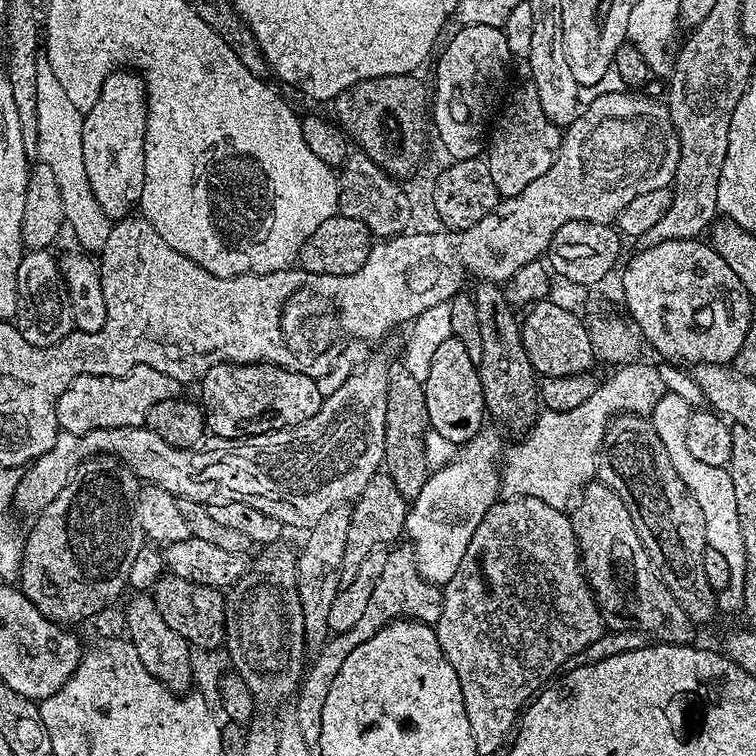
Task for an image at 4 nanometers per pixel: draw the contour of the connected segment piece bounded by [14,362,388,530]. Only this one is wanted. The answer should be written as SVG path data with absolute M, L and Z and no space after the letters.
M363 365L353 376L346 378L334 394L325 396L318 414L305 424L293 428L284 428L280 432L267 432L261 436L250 436L247 440L216 440L209 448L175 448L168 442L162 442L153 428L141 426L138 428L95 428L85 436L61 432L54 446L46 450L37 460L23 469L20 482L16 487L14 504L17 509L35 518L40 515L62 490L72 481L72 477L84 467L86 461L103 454L115 458L121 464L132 464L138 476L151 477L154 484L164 484L170 494L185 500L200 500L203 497L204 484L217 484L225 488L225 493L233 497L247 500L250 506L262 510L262 514L270 514L270 518L278 518L289 529L301 528L307 530L316 525L330 510L355 501L356 497L366 490L366 482L381 471L384 463L384 439L386 438L386 382L388 368L385 365Z

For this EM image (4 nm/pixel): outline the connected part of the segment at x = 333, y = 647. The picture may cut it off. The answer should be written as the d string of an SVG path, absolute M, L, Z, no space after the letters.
M407 547L395 548L388 552L386 567L374 586L374 594L370 594L366 614L362 614L362 619L354 626L350 626L350 630L335 633L331 637L333 640L317 654L316 661L313 664L311 661L307 665L306 675L294 700L294 705L296 704L294 723L301 728L302 736L311 746L320 743L322 706L326 703L326 694L330 694L330 682L334 682L338 670L342 670L342 662L346 662L350 650L354 650L354 646L362 646L366 638L378 634L378 630L382 630L393 620L417 620L434 626L442 614L444 597L441 589L420 577L416 569L416 559Z

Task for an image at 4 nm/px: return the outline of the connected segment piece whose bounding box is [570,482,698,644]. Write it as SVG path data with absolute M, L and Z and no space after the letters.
M589 482L584 486L584 495L580 501L576 503L576 507L571 509L570 519L572 521L572 529L576 535L576 543L580 549L580 566L584 574L585 580L588 581L588 588L592 591L592 596L596 600L596 605L600 608L600 616L604 619L605 629L617 632L618 630L638 630L645 632L653 641L661 644L691 644L694 637L692 635L698 632L697 625L693 624L691 618L686 614L686 610L682 610L682 606L678 606L678 598L674 598L674 594L670 594L670 590L662 582L660 573L652 565L650 554L646 550L646 546L642 542L642 538L636 532L634 526L634 518L630 518L630 510L626 510L626 502L622 502L622 498L618 498L618 494L614 494L614 490L610 490L610 486L599 482Z

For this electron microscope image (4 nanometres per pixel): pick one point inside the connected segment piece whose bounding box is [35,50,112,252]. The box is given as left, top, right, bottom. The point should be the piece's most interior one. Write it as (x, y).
(60, 125)

